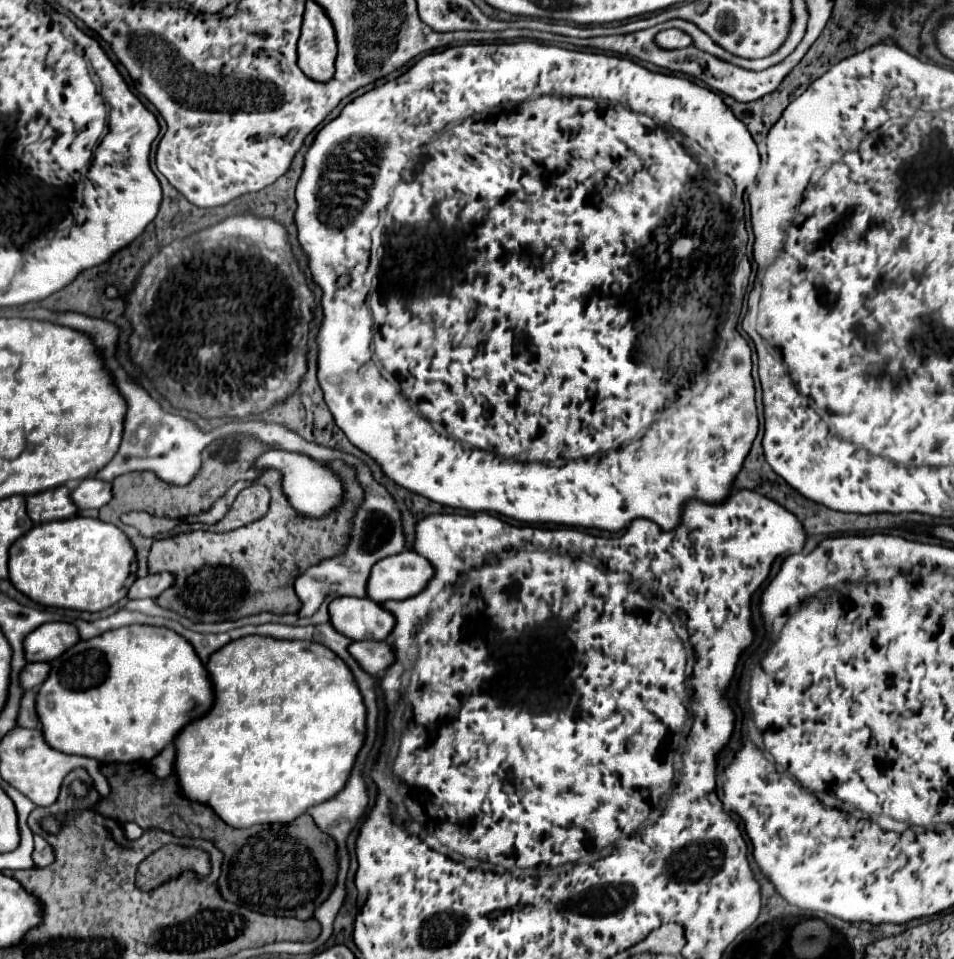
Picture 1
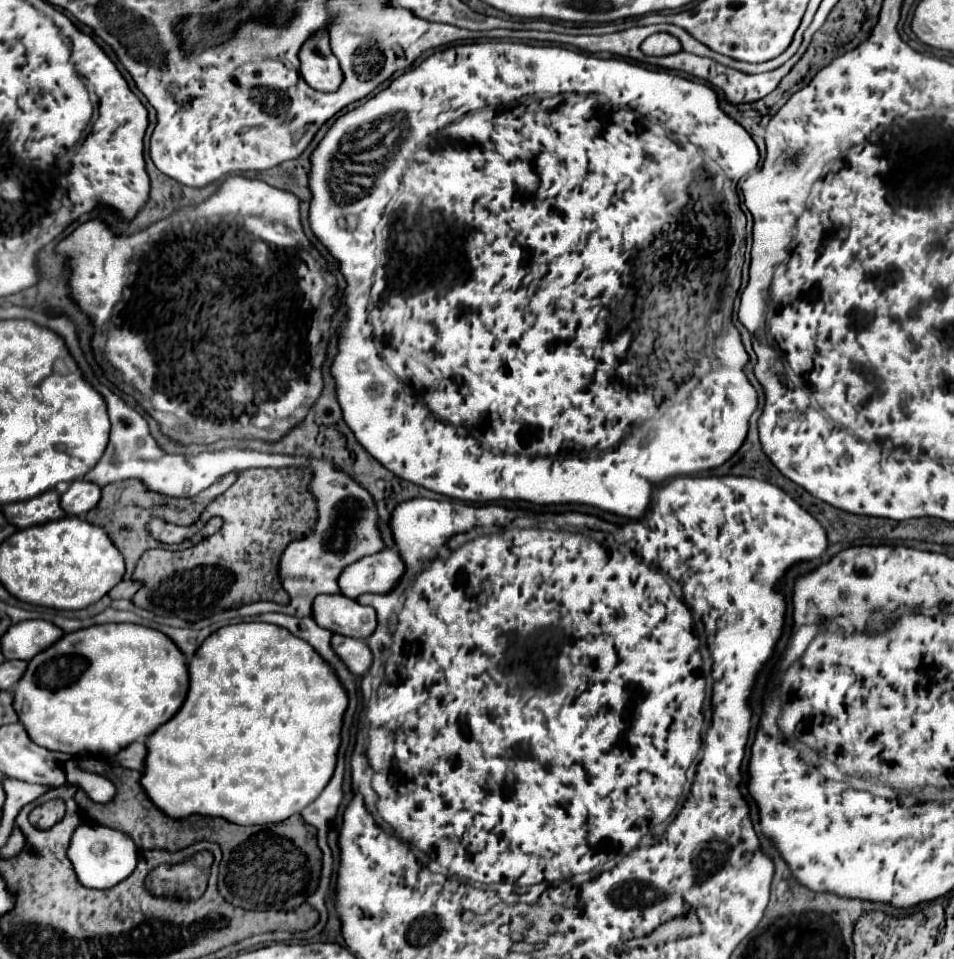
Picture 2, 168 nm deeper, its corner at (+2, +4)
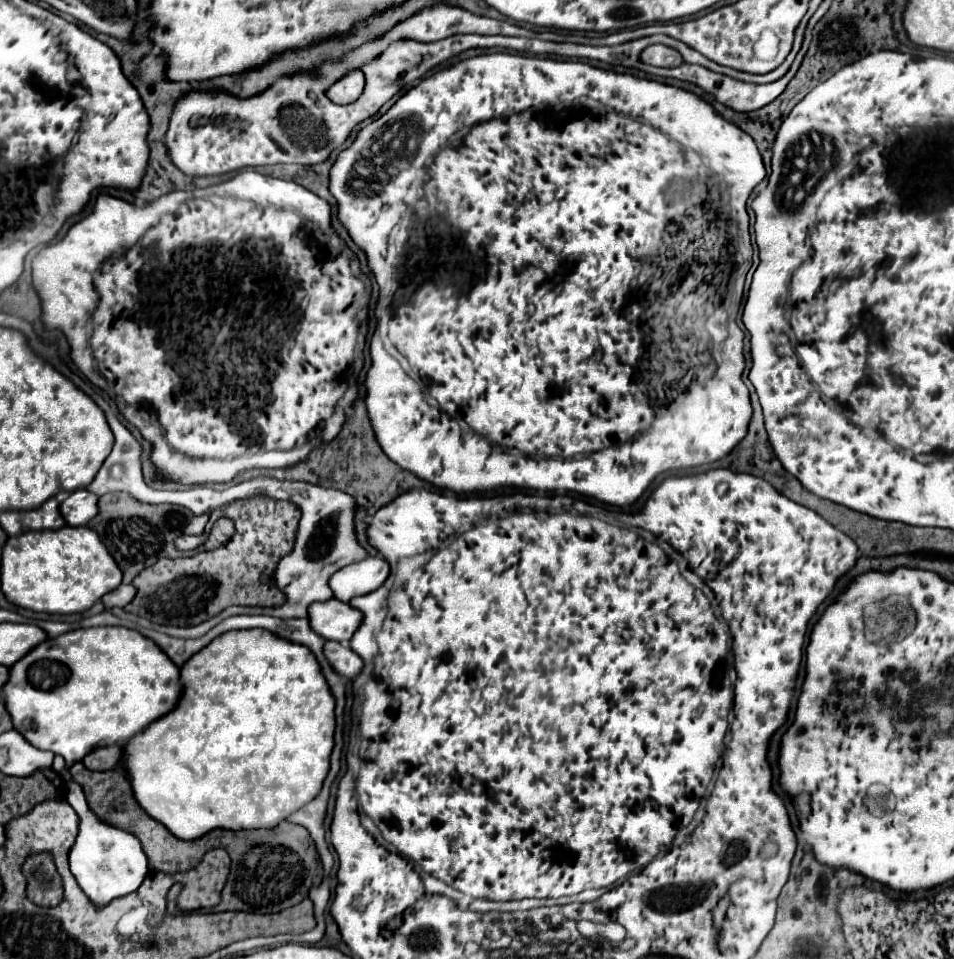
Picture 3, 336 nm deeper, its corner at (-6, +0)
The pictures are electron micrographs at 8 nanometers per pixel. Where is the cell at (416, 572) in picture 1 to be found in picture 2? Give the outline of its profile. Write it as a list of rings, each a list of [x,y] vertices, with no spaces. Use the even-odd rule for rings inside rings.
[[[383,549],[375,555],[367,555],[343,569],[339,575],[339,589],[343,595],[355,599],[363,593],[391,591],[405,573],[405,565],[395,549]]]

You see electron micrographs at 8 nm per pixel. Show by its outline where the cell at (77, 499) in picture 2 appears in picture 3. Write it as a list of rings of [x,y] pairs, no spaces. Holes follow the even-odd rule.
[[[77,489],[73,491],[63,503],[61,503],[61,513],[65,515],[67,525],[87,525],[97,513],[99,497],[87,489]]]

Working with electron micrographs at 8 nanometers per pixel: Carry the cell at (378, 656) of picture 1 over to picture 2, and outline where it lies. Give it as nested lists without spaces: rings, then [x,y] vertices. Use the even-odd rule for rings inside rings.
[[[333,635],[331,647],[339,655],[339,659],[343,659],[343,663],[353,675],[365,675],[367,669],[371,667],[371,651],[365,641],[343,637],[343,635]]]

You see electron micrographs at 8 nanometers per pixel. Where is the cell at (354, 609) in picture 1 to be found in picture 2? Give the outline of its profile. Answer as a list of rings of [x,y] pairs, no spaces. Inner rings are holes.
[[[317,595],[313,601],[313,619],[321,627],[355,639],[367,639],[375,627],[375,609],[359,605],[345,595]]]

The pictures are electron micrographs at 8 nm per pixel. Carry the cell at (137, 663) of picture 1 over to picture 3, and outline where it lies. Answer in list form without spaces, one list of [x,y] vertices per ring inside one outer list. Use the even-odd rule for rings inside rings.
[[[91,627],[37,645],[11,667],[11,679],[3,691],[7,711],[13,711],[15,729],[23,733],[31,745],[61,755],[70,768],[93,749],[119,741],[125,743],[153,721],[171,713],[181,699],[183,685],[179,667],[149,637],[127,627]]]

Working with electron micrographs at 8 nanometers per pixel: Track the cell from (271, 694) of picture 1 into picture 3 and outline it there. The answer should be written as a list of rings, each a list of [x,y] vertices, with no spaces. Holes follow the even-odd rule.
[[[237,629],[231,633],[223,633],[221,637],[213,639],[207,647],[203,647],[203,651],[199,651],[181,667],[181,675],[183,675],[183,695],[179,699],[179,707],[175,707],[171,715],[159,719],[159,723],[153,723],[151,729],[135,735],[135,739],[127,743],[127,749],[131,749],[131,759],[127,761],[127,769],[131,775],[135,799],[155,821],[163,823],[175,837],[181,837],[185,841],[199,839],[199,835],[205,835],[207,831],[217,827],[219,829],[271,829],[319,795],[329,771],[329,757],[335,745],[335,739],[333,739],[335,697],[331,695],[331,687],[327,685],[327,679],[319,667],[319,661],[315,659],[315,655],[311,655],[309,647],[303,647],[301,643],[289,643],[289,639],[273,635],[271,631],[265,631],[265,629]]]

